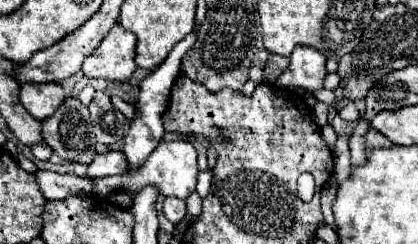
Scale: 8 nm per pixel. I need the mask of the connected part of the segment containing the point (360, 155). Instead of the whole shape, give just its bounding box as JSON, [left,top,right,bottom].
[350,120,368,166]

